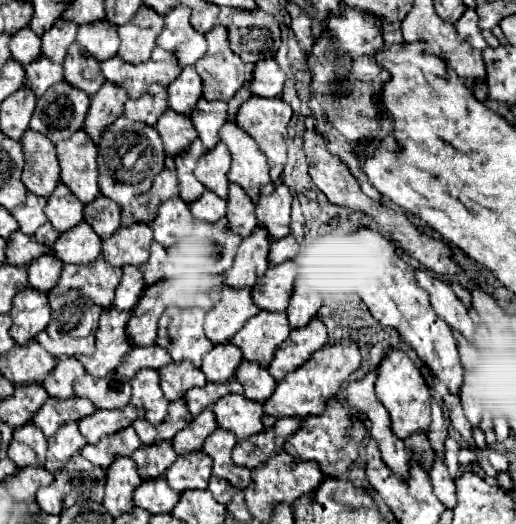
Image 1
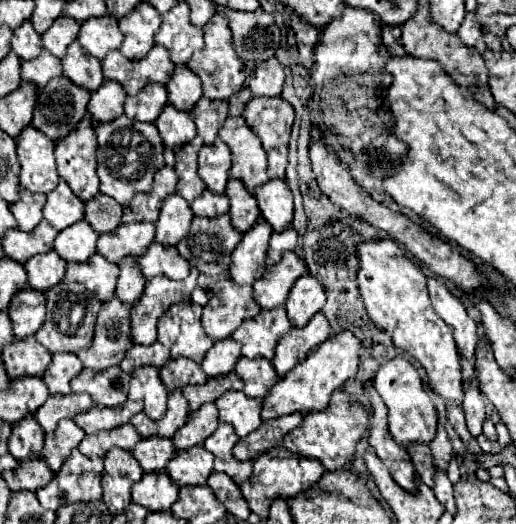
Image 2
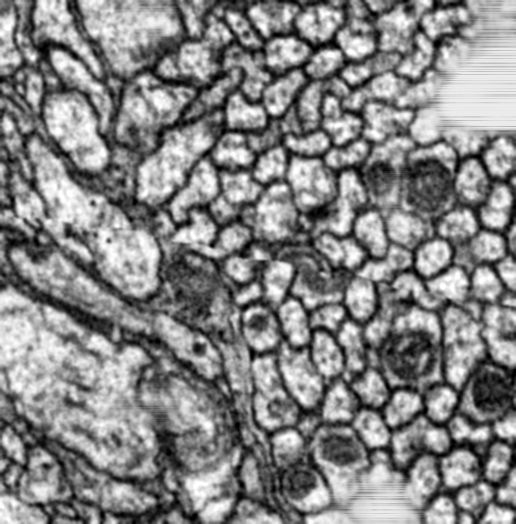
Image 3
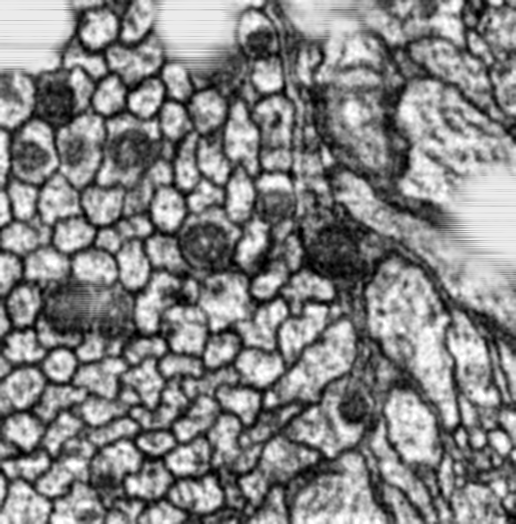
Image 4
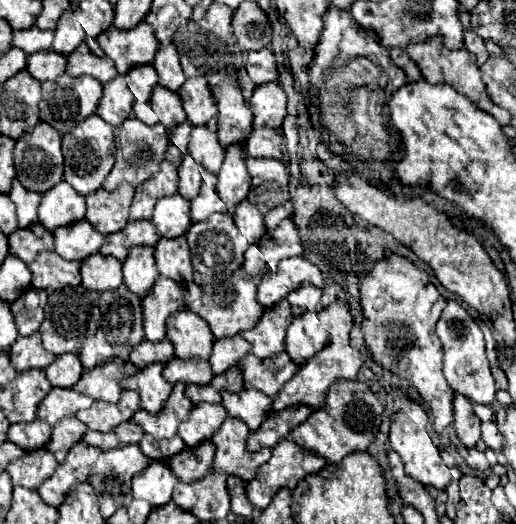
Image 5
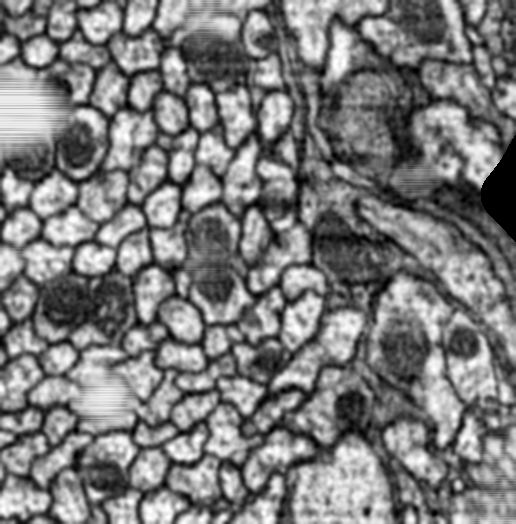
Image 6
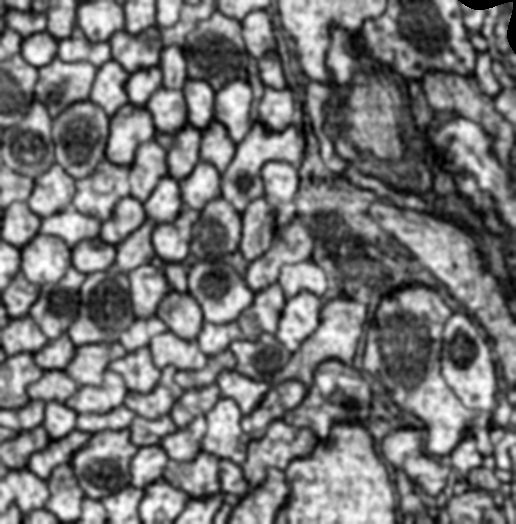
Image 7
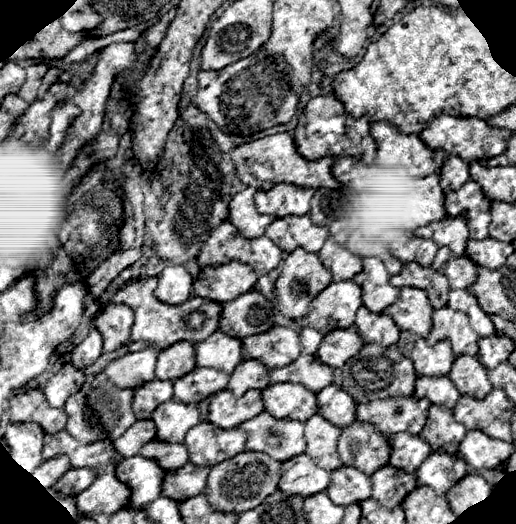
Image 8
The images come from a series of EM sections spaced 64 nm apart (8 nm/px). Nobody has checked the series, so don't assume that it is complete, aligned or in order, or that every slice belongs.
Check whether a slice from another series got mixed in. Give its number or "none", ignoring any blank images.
none

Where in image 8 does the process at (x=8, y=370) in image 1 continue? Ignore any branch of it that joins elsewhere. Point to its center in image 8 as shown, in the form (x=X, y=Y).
(x=442, y=432)

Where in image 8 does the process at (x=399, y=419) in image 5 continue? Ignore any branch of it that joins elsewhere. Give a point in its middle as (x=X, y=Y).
(x=358, y=26)

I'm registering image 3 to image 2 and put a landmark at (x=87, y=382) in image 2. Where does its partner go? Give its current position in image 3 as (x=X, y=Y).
(x=399, y=117)

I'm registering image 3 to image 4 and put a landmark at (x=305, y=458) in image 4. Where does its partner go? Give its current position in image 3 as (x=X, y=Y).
(x=173, y=73)

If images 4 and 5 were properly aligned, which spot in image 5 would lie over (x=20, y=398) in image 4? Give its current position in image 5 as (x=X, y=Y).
(x=27, y=407)

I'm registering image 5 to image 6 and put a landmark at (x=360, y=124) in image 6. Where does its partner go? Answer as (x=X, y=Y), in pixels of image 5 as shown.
(x=353, y=115)

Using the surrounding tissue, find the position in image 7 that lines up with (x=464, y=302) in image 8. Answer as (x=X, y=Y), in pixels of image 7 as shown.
(x=116, y=416)

